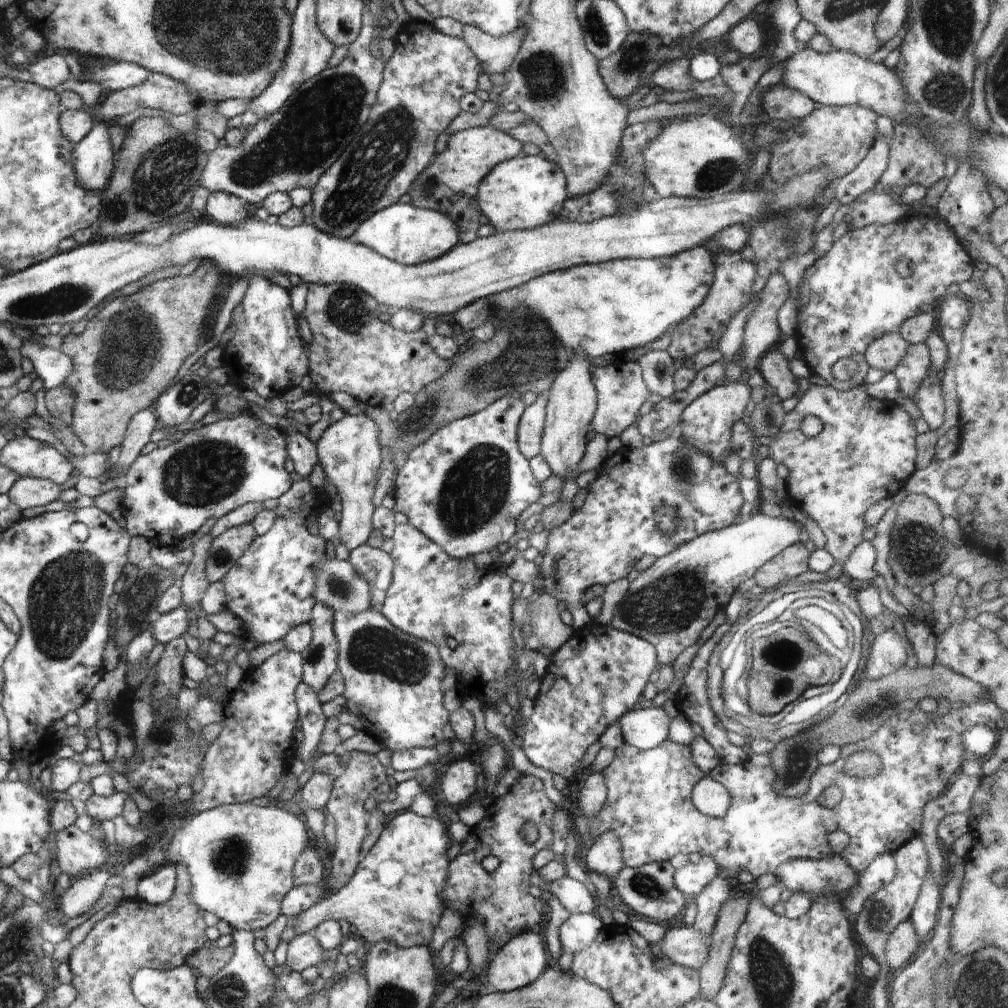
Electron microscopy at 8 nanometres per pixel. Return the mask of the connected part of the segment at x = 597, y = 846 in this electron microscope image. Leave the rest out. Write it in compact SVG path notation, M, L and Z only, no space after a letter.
M604 832L594 840L592 848L587 850L586 871L598 872L600 876L606 876L608 882L613 885L616 876L625 867L621 857L622 849L618 836L614 836L612 832Z

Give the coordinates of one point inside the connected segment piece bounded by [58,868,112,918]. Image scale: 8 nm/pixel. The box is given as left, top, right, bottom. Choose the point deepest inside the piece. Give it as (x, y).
(78, 899)

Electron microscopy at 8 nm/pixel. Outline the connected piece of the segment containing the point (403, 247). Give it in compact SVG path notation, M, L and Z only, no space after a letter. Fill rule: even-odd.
M398 202L363 221L350 240L378 252L389 260L404 264L423 264L445 256L459 244L457 223L445 213Z

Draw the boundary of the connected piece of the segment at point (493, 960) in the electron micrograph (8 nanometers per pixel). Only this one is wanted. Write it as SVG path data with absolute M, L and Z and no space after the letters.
M532 930L520 932L520 934L513 936L512 940L503 944L503 947L496 954L490 956L488 968L484 972L485 979L498 993L513 992L532 984L547 967L546 948L547 945L543 936Z

